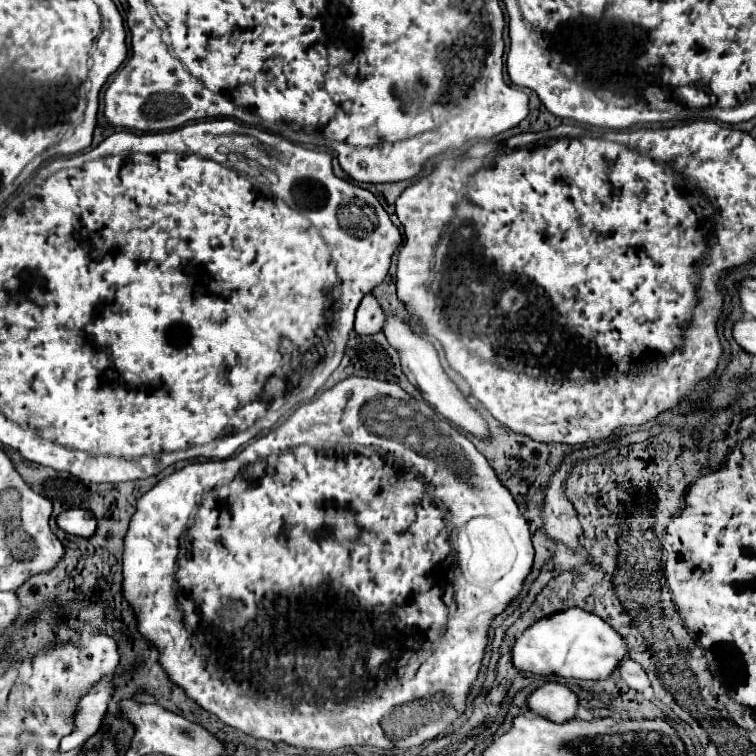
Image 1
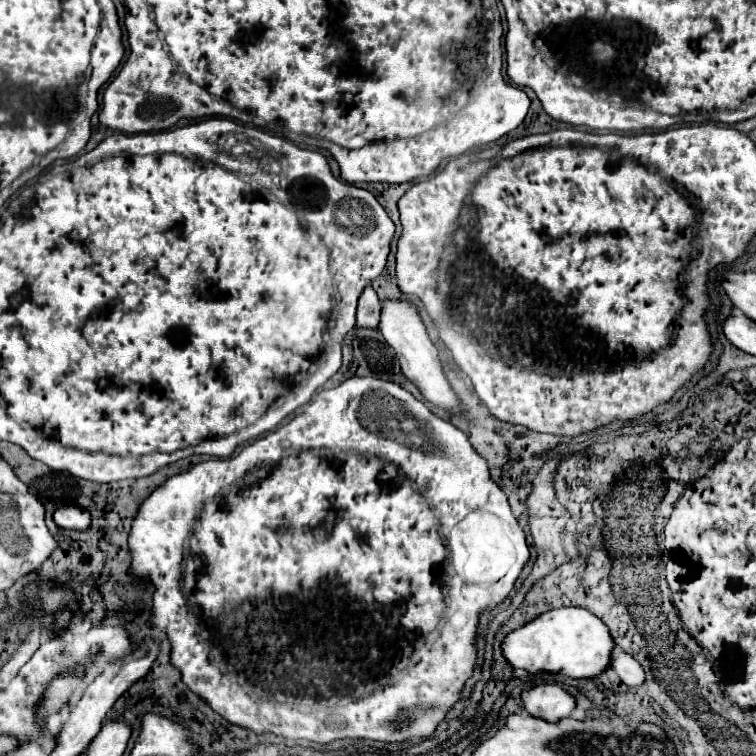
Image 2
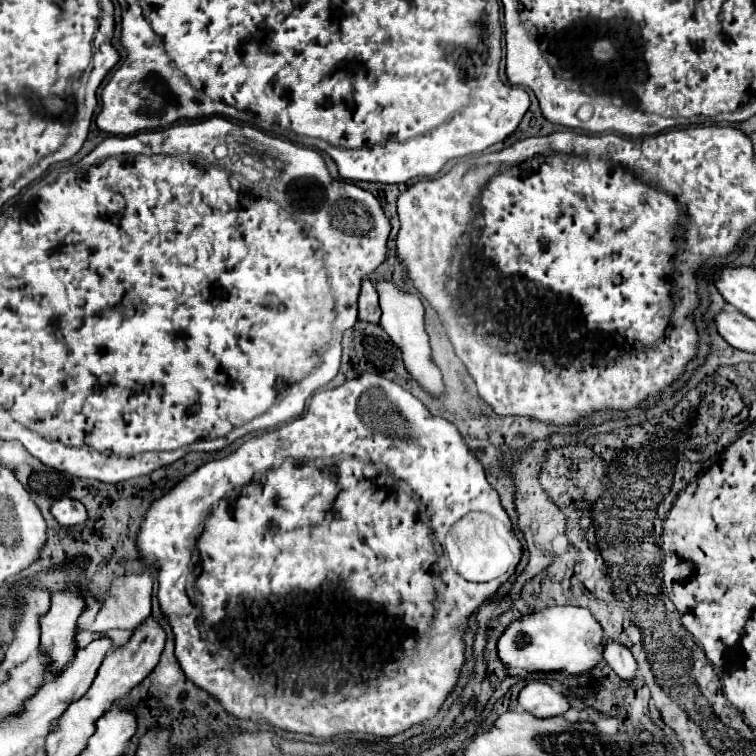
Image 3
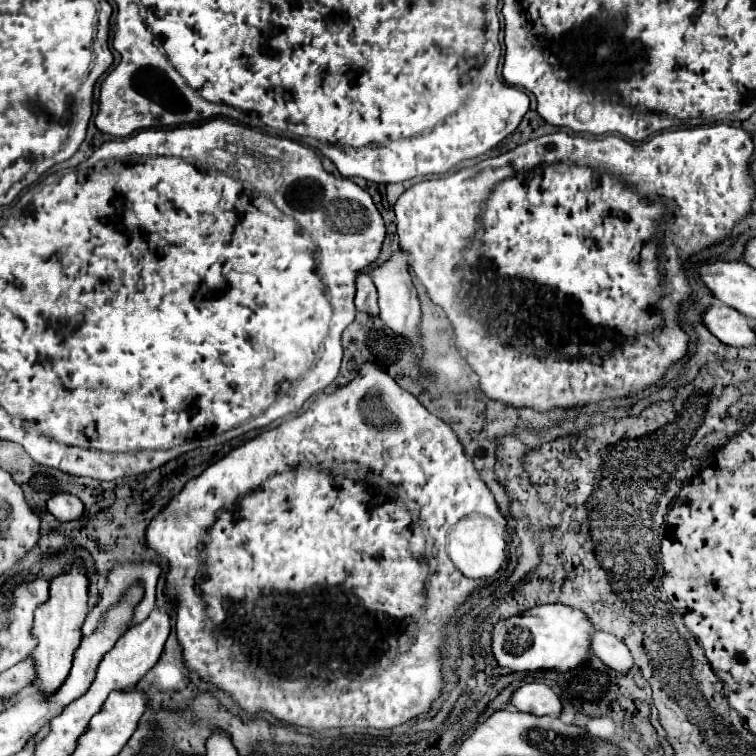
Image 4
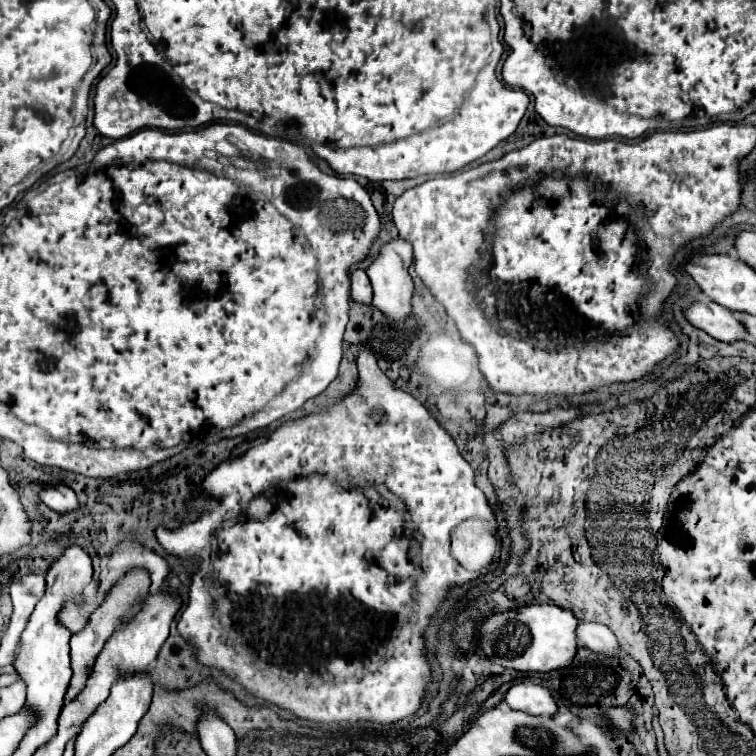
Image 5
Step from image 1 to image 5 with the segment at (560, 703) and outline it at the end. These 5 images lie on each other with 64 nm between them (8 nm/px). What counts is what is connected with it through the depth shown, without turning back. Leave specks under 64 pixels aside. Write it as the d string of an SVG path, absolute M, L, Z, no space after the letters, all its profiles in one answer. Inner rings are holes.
M520 682L520 684L512 686L506 692L504 702L512 710L522 710L522 712L528 712L534 716L552 716L558 710L550 690L546 686L538 686L538 684L530 684L530 682Z

